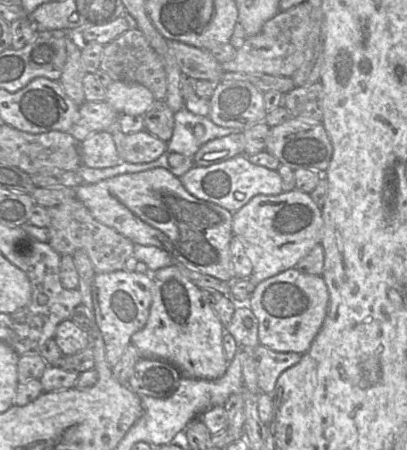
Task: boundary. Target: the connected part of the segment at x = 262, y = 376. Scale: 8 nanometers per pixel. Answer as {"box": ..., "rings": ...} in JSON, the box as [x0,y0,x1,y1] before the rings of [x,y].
{"box":[251,345,302,394],"rings":[[[258,345],[251,350],[256,361],[258,386],[262,393],[273,394],[278,377],[288,368],[296,365],[302,355],[295,352],[276,352]]]}

